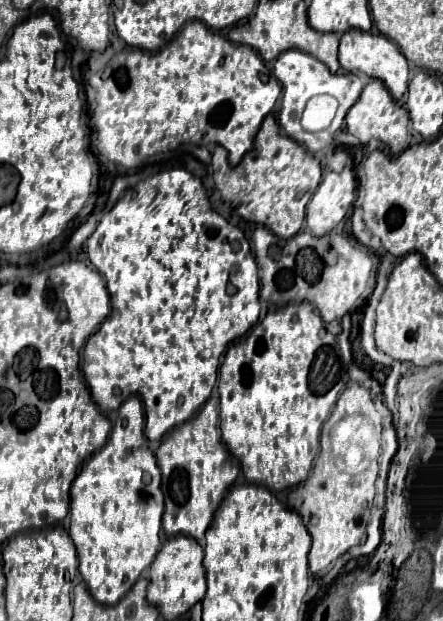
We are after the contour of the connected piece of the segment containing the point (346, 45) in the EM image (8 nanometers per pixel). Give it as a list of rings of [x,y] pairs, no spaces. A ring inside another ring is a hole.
[[[363,31],[343,33],[341,45],[339,45],[339,63],[341,63],[341,69],[347,73],[361,71],[373,79],[383,81],[383,85],[389,89],[389,93],[393,95],[395,101],[399,101],[407,93],[409,63],[401,55],[401,51],[397,47],[393,47],[393,43],[389,39],[385,39],[385,35],[373,35],[373,33],[363,33]]]

